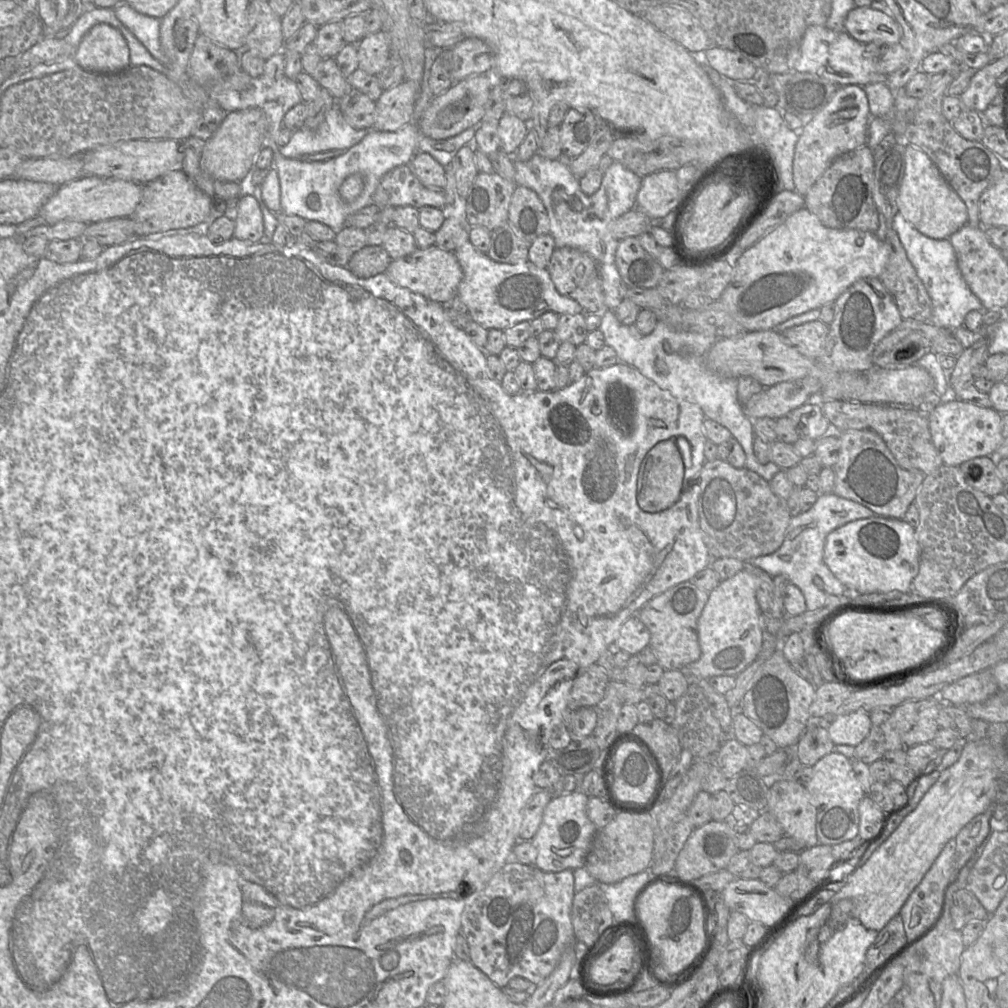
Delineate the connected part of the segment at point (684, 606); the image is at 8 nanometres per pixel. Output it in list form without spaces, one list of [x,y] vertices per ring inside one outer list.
[[[692,581],[680,582],[645,603],[636,615],[648,628],[650,647],[657,657],[657,664],[665,670],[680,670],[701,657],[698,638],[698,620],[708,601],[709,592]]]

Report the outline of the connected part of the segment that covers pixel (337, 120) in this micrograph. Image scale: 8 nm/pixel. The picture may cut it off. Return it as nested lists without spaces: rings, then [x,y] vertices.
[[[338,102],[315,130],[301,128],[293,133],[287,145],[280,147],[280,153],[289,159],[336,149],[347,150],[359,143],[367,134],[366,129],[350,126],[342,116]]]

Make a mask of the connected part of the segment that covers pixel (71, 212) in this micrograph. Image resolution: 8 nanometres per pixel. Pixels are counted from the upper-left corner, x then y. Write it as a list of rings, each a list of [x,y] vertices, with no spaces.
[[[82,176],[62,186],[42,206],[37,216],[49,222],[72,220],[86,224],[131,217],[142,198],[142,185],[118,178]]]

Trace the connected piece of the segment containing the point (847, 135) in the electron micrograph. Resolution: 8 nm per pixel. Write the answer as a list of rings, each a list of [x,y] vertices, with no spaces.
[[[848,84],[839,87],[826,106],[809,121],[806,121],[800,131],[796,131],[799,133],[799,138],[795,146],[793,159],[795,191],[800,195],[805,196],[837,157],[866,145],[868,126],[871,117],[869,102],[864,87],[857,84]]]

